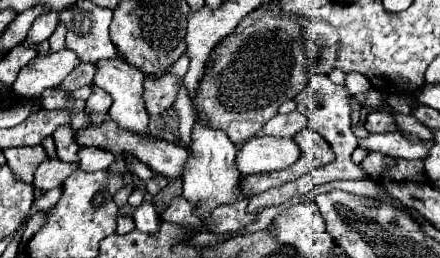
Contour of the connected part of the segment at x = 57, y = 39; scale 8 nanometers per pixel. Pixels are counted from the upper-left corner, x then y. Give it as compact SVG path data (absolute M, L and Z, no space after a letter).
M58 24L57 28L53 32L53 34L48 39L50 44L49 54L57 52L65 48L65 35L67 33L67 29L63 24Z

